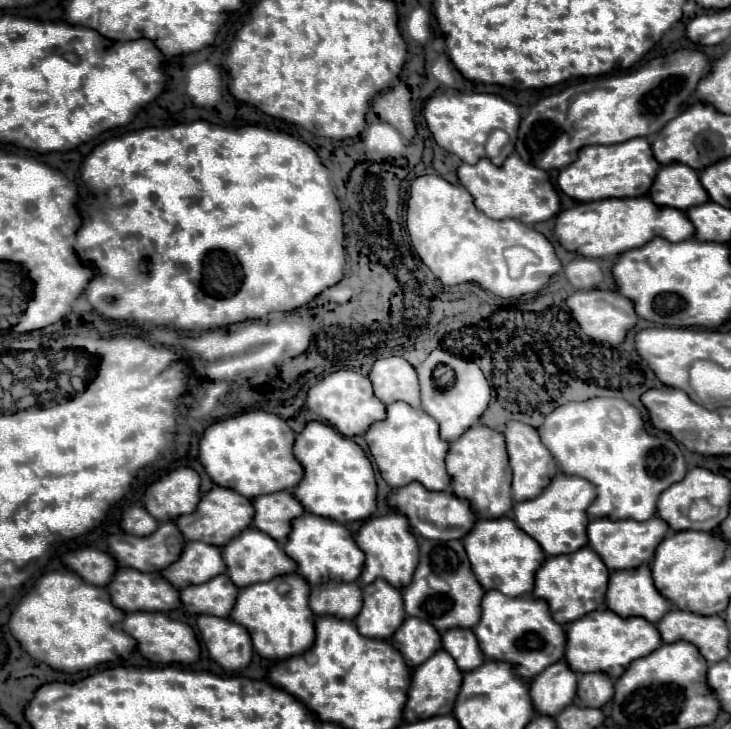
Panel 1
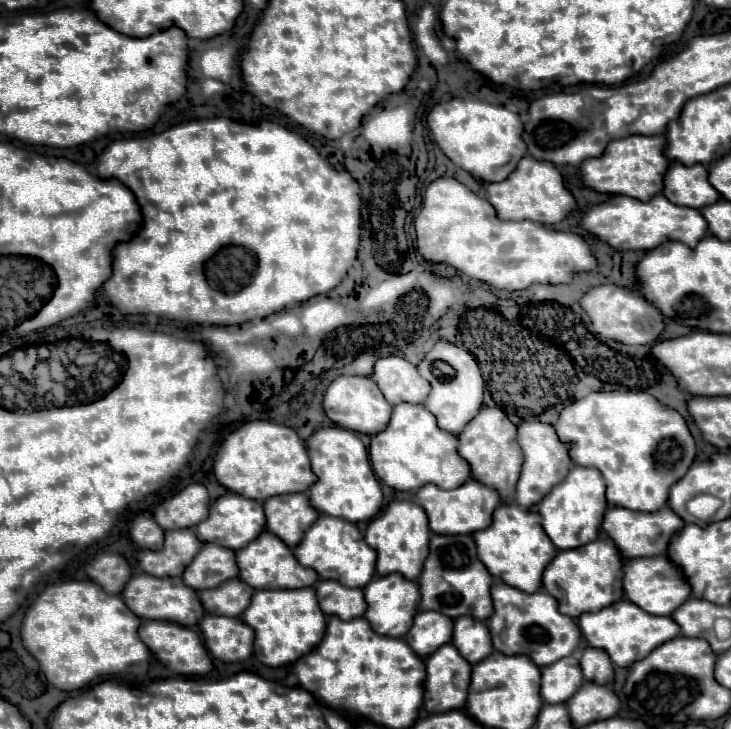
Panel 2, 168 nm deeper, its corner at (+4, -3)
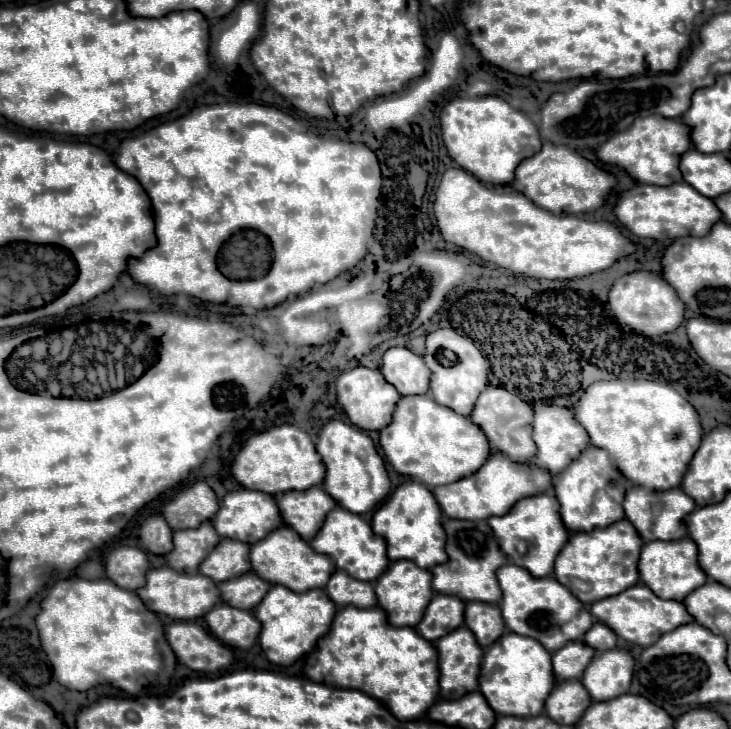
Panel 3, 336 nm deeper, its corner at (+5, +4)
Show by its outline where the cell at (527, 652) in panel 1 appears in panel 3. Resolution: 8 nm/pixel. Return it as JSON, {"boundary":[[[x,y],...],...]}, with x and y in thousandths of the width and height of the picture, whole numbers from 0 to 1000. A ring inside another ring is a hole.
{"boundary":[[[689,774],[679,790],[687,809],[684,837],[692,861],[703,870],[736,878],[750,894],[761,894],[761,889],[769,889],[782,878],[793,878],[799,867],[804,867],[804,861],[813,856],[813,848],[799,834],[799,829],[788,823],[755,790],[728,793],[717,779],[703,774]]]}

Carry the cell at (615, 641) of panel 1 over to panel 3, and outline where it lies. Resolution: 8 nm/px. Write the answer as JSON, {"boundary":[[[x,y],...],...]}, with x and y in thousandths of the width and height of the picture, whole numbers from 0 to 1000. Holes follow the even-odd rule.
{"boundary":[[[870,801],[843,818],[818,823],[810,829],[807,842],[829,856],[848,878],[859,881],[859,883],[873,883],[873,886],[889,886],[895,883],[908,867],[919,867],[927,859],[936,859],[941,853],[947,853],[947,845],[938,840],[933,826],[925,823],[906,823],[900,820],[886,804],[881,801]]]}

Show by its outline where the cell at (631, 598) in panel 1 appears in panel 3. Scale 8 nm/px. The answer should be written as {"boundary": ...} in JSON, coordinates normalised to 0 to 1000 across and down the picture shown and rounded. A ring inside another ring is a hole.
{"boundary":[[[933,738],[927,743],[886,743],[878,749],[876,757],[876,768],[873,768],[873,785],[876,785],[876,796],[889,804],[889,809],[908,820],[908,823],[925,823],[933,826],[947,809],[952,809],[955,804],[960,804],[969,790],[958,782],[955,768],[952,768],[955,752],[944,738]]]}

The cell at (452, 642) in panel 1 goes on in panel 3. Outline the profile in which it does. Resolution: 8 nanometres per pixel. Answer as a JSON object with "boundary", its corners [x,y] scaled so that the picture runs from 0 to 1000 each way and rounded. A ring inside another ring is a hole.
{"boundary":[[[640,826],[635,840],[635,859],[648,867],[651,881],[668,889],[689,870],[689,853],[684,834],[662,826]]]}

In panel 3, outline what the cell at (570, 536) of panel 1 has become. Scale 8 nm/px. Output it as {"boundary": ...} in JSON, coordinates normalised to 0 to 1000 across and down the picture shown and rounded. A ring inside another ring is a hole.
{"boundary":[[[804,612],[793,628],[788,628],[769,650],[758,656],[758,680],[766,691],[769,719],[777,730],[807,730],[813,724],[826,724],[837,716],[854,711],[851,683],[856,675],[859,658],[843,647],[832,631],[832,620]]]}

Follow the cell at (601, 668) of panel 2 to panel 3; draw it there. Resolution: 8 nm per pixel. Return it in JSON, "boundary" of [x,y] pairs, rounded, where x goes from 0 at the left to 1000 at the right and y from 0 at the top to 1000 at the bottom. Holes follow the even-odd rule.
{"boundary":[[[815,853],[799,870],[799,883],[804,883],[807,889],[813,889],[815,894],[832,894],[832,892],[837,892],[837,889],[845,886],[845,875],[843,875],[843,870],[834,861],[829,861],[826,856]]]}

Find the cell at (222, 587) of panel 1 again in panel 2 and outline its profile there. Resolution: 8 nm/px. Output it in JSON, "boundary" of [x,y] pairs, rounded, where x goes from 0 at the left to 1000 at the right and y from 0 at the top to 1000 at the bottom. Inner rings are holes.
{"boundary":[[[327,791],[308,797],[302,805],[280,808],[272,813],[272,822],[283,841],[327,846],[343,827],[349,808],[332,800]]]}

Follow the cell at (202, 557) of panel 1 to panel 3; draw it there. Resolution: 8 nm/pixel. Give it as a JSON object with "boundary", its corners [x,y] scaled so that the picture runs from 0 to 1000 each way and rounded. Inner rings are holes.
{"boundary":[[[304,738],[298,743],[298,749],[274,771],[271,782],[274,782],[274,787],[285,790],[295,801],[309,798],[309,796],[337,787],[342,782],[339,754],[342,754],[342,749],[334,743]]]}

